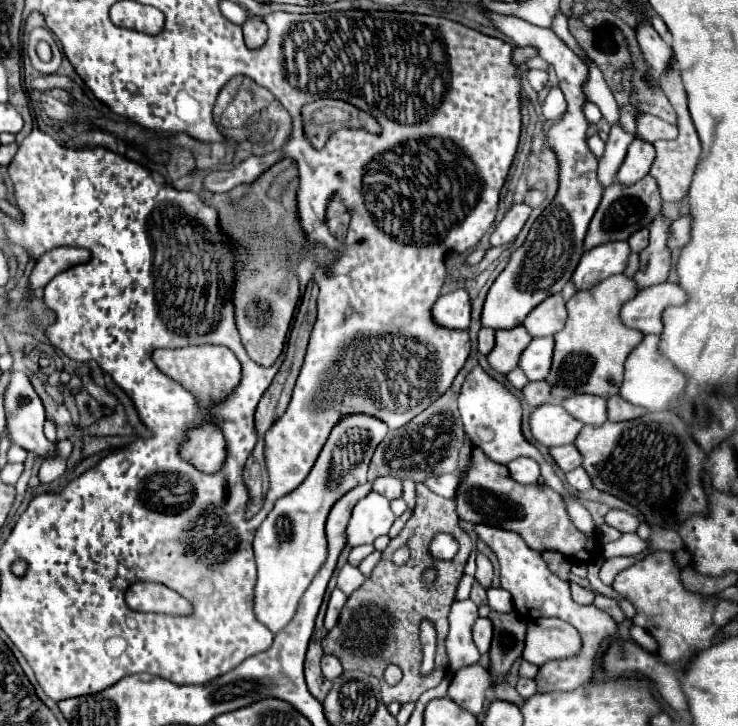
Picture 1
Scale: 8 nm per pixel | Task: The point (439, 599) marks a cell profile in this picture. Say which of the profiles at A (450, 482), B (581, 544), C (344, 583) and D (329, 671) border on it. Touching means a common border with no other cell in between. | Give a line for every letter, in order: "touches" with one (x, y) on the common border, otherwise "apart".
A: touches (435, 492)
B: touches (455, 509)
C: touches (358, 587)
D: touches (337, 659)

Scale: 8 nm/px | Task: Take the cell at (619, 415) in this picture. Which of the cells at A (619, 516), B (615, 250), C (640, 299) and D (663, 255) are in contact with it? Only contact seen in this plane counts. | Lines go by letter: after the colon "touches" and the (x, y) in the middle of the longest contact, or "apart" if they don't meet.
A: apart
B: apart
C: apart
D: apart

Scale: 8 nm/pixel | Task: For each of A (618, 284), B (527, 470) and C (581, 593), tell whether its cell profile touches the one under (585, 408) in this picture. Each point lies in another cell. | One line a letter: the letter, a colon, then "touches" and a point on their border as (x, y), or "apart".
A: touches (585, 393)
B: apart
C: apart

